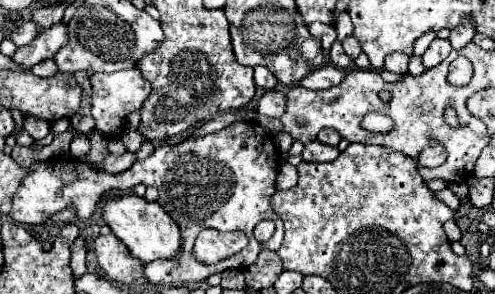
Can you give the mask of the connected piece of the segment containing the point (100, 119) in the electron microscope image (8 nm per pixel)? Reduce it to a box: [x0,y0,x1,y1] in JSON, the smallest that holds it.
[91,67,151,139]

